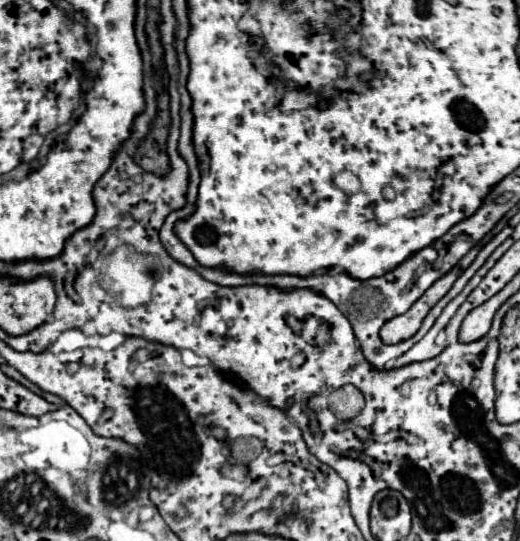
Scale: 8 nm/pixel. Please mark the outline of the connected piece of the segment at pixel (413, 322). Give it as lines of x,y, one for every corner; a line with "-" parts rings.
416,301
412,305
412,309
408,309
408,313
394,317
392,321
388,321
388,325
382,327
382,331
380,331
382,341
384,343
400,343
404,339
410,339
420,329
420,323
426,315
428,315
428,311
420,311
420,301

